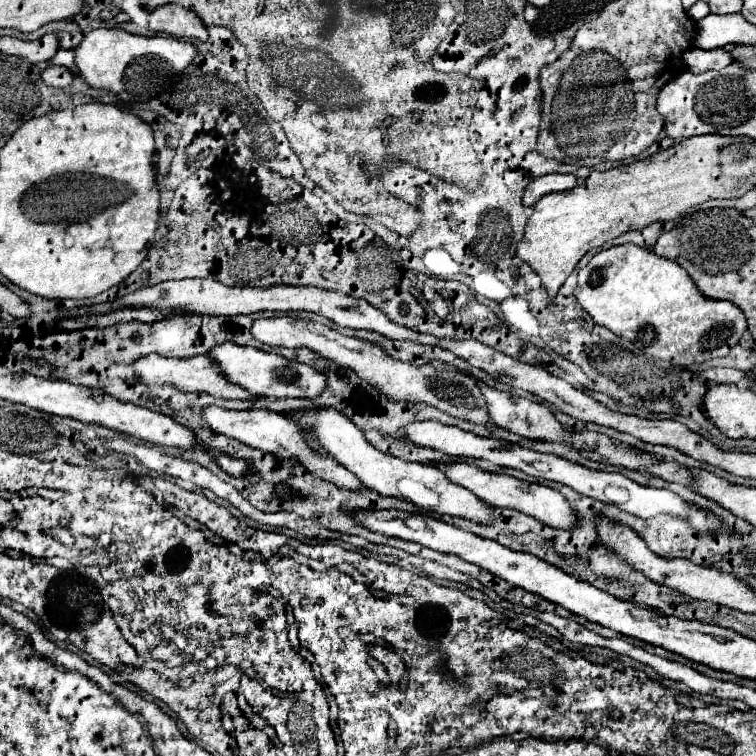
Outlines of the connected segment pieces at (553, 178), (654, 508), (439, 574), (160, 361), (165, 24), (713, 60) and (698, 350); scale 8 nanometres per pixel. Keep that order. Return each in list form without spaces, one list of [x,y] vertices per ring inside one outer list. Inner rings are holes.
[[[560,173],[542,175],[542,177],[528,183],[528,187],[522,195],[522,205],[532,207],[542,195],[548,195],[554,191],[570,191],[574,185],[576,185],[574,175],[560,175]]]
[[[412,421],[412,423],[408,423],[404,427],[404,435],[418,447],[438,449],[438,451],[442,451],[446,455],[452,455],[452,457],[486,459],[486,461],[490,461],[494,465],[500,465],[500,467],[512,467],[516,471],[522,471],[526,475],[538,477],[538,479],[550,479],[550,481],[568,485],[568,487],[572,487],[574,491],[578,491],[582,495],[588,495],[588,497],[598,499],[602,503],[616,505],[618,509],[622,509],[626,513],[632,513],[636,517],[642,517],[642,519],[650,519],[650,517],[656,517],[660,513],[670,513],[670,515],[680,515],[680,517],[688,519],[692,523],[692,527],[700,527],[700,531],[704,531],[704,527],[716,529],[720,525],[720,521],[716,517],[708,515],[708,511],[700,511],[700,509],[684,503],[672,491],[642,487],[642,485],[630,481],[628,477],[624,477],[620,473],[594,471],[594,469],[588,469],[584,465],[576,465],[576,463],[572,463],[568,459],[556,457],[556,455],[544,455],[544,453],[538,453],[538,451],[532,451],[532,449],[524,449],[520,445],[510,445],[510,443],[500,441],[500,439],[484,439],[484,437],[478,437],[474,433],[466,433],[466,431],[458,429],[458,427],[450,427],[450,425],[444,425],[444,423],[438,423],[438,421]]]
[[[422,559],[422,565],[420,569],[430,575],[430,577],[436,577],[436,579],[448,579],[448,581],[456,581],[456,583],[468,583],[470,577],[464,575],[464,573],[458,573],[446,565],[440,565],[440,563],[434,563],[434,561],[424,561]]]
[[[148,355],[144,359],[138,359],[134,363],[134,371],[142,377],[142,381],[146,385],[164,385],[170,383],[174,387],[178,387],[180,391],[192,393],[192,391],[202,391],[208,393],[212,397],[226,397],[226,399],[240,399],[240,401],[256,401],[256,395],[250,395],[248,389],[230,383],[224,375],[224,371],[218,367],[218,363],[214,359],[210,359],[208,355],[198,355],[192,359],[166,359],[160,355]]]
[[[164,5],[150,13],[150,25],[156,33],[168,33],[178,39],[196,39],[208,41],[208,29],[204,23],[194,15],[194,11],[178,7],[178,5]]]
[[[686,49],[684,51],[684,67],[690,73],[704,73],[704,71],[720,71],[726,65],[732,63],[730,53],[726,53],[724,49],[710,49],[710,51],[702,51],[702,49]]]
[[[624,243],[596,253],[590,263],[578,271],[576,301],[594,323],[608,327],[620,337],[626,337],[646,355],[666,359],[680,367],[726,355],[734,345],[738,345],[738,339],[746,331],[746,317],[734,303],[704,299],[680,265],[670,259],[656,257],[650,249],[636,247],[634,243]]]

